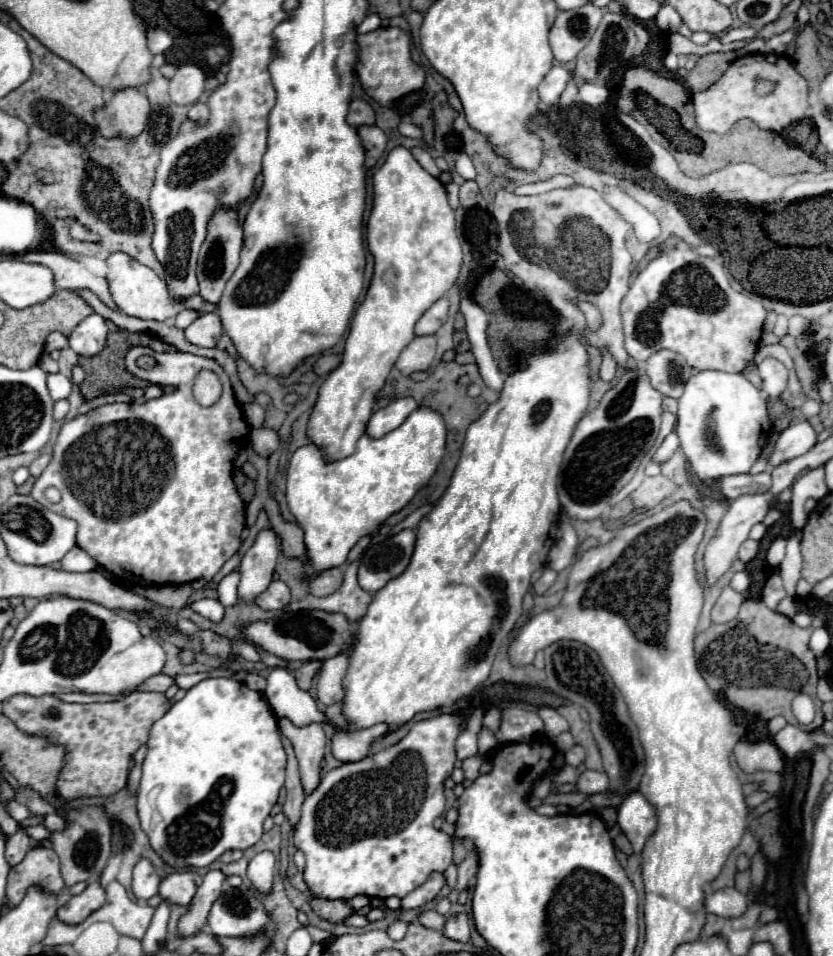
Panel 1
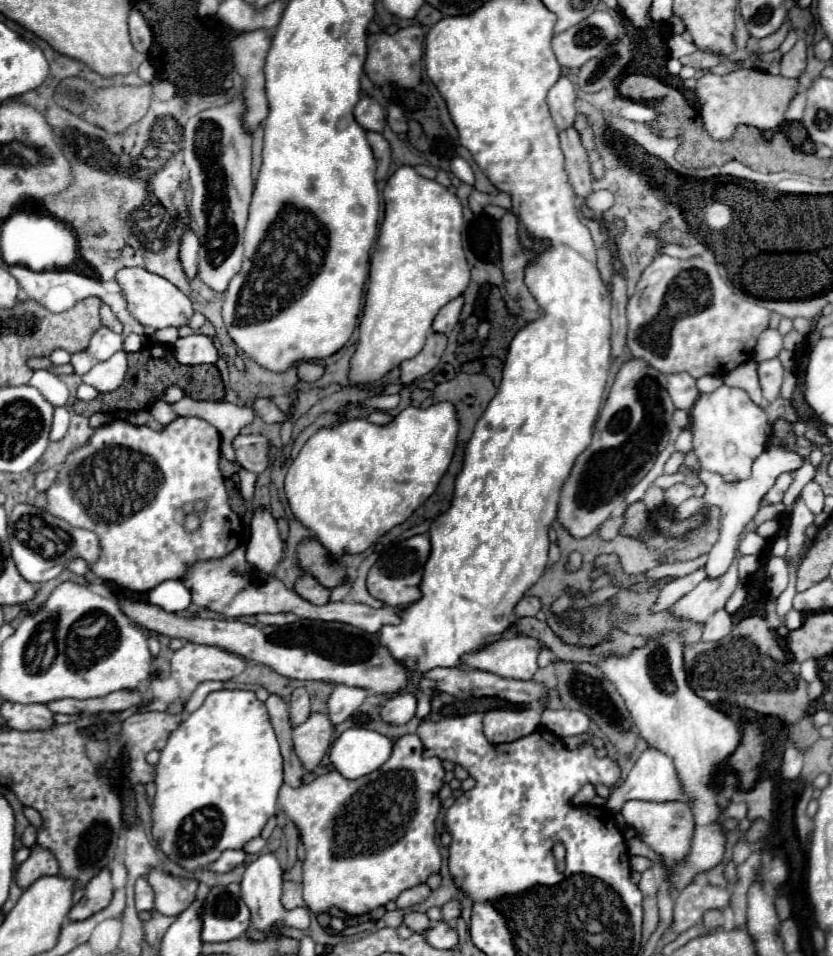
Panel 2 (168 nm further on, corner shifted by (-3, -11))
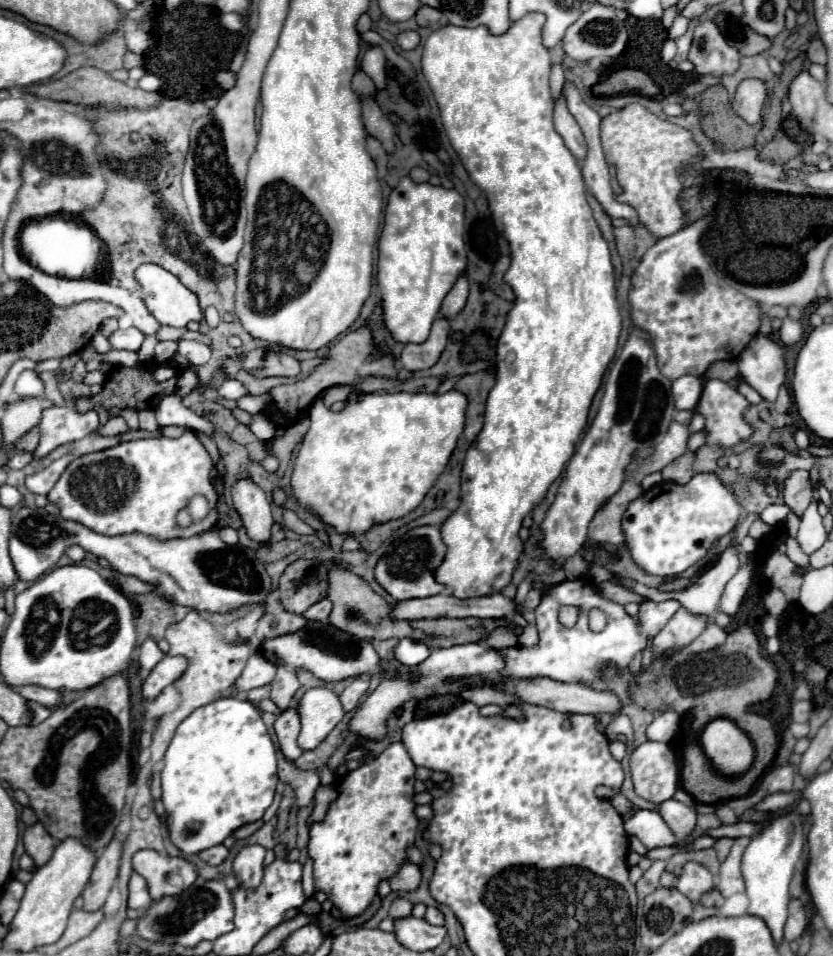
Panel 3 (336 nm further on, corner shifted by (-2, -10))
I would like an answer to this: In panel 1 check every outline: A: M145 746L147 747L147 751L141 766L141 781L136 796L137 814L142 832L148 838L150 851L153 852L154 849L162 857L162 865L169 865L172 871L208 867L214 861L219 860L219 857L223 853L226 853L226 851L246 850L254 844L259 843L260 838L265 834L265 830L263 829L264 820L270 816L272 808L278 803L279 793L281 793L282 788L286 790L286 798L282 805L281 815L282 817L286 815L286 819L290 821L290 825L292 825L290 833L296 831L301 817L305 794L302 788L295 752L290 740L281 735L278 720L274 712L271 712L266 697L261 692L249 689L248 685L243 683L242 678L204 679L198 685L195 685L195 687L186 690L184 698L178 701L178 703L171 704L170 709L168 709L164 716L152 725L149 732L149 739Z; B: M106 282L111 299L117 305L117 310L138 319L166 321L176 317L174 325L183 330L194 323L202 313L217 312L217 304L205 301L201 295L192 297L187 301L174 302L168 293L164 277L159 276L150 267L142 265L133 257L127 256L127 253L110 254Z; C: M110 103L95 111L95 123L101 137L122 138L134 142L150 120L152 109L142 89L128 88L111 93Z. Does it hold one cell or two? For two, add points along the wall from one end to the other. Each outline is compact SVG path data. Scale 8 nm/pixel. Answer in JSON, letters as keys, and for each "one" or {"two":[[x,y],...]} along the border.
{"A":{"two":[[283,737],[281,740],[286,756],[284,787]]},"B":{"two":[[201,313],[195,308],[184,308],[175,316]]},"C":"one"}

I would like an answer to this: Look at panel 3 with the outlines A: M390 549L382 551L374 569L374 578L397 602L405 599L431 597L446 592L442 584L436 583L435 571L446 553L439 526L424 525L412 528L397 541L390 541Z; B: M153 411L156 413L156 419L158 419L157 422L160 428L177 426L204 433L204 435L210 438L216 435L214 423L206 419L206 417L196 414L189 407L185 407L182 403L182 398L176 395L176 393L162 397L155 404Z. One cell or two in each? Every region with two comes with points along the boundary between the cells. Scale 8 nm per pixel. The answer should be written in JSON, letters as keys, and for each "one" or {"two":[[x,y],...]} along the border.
{"A":"one","B":"one"}

